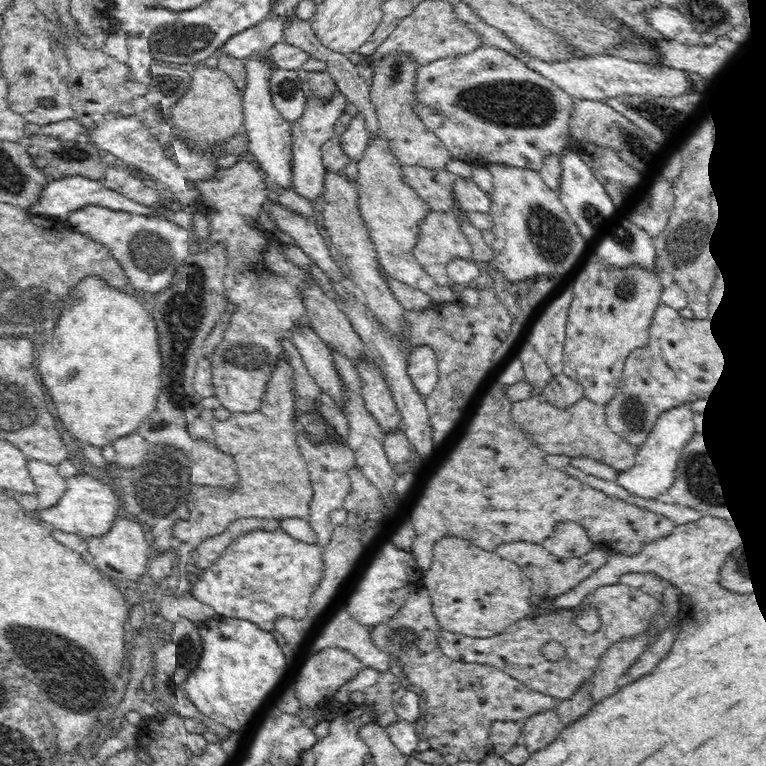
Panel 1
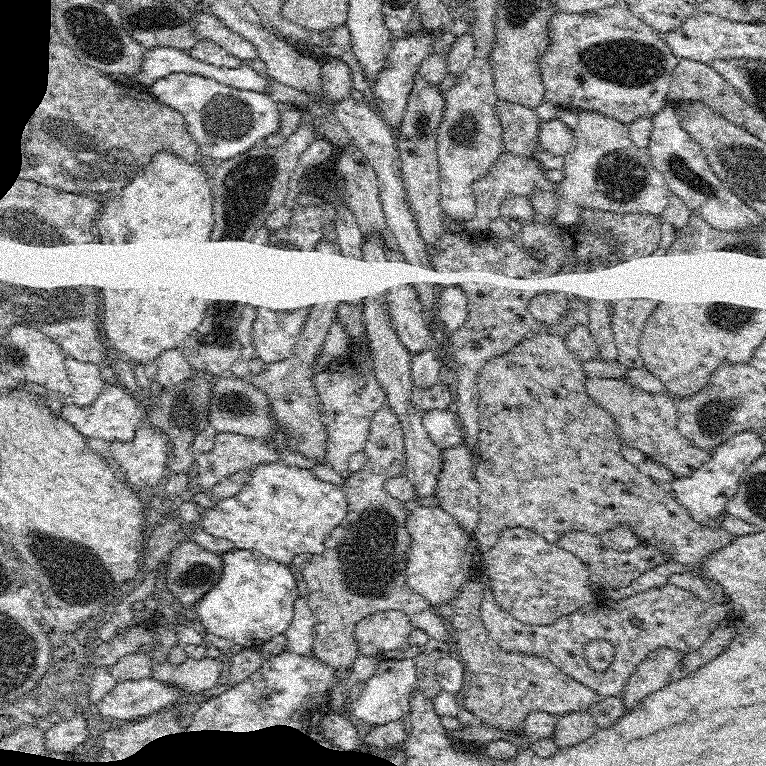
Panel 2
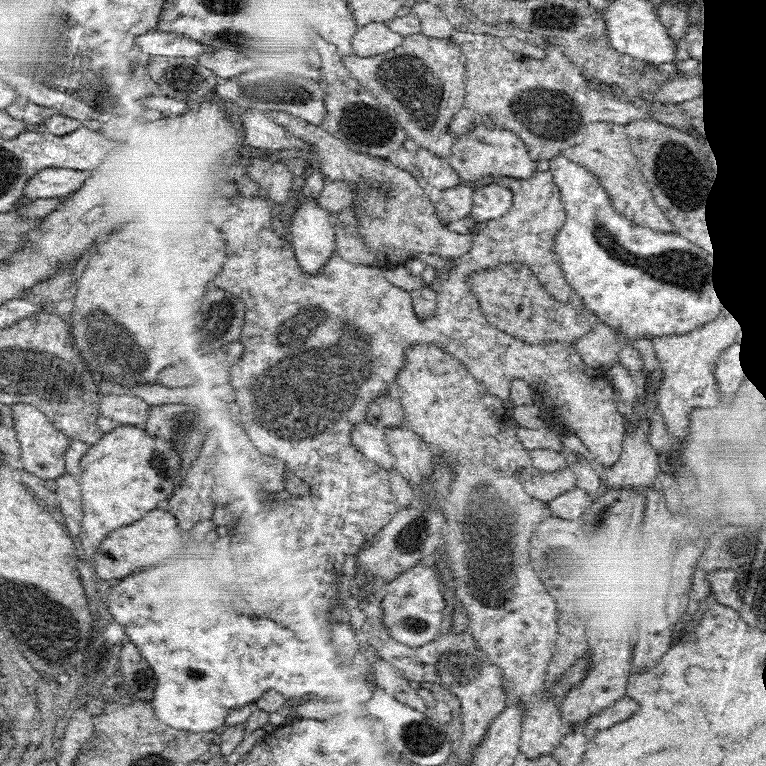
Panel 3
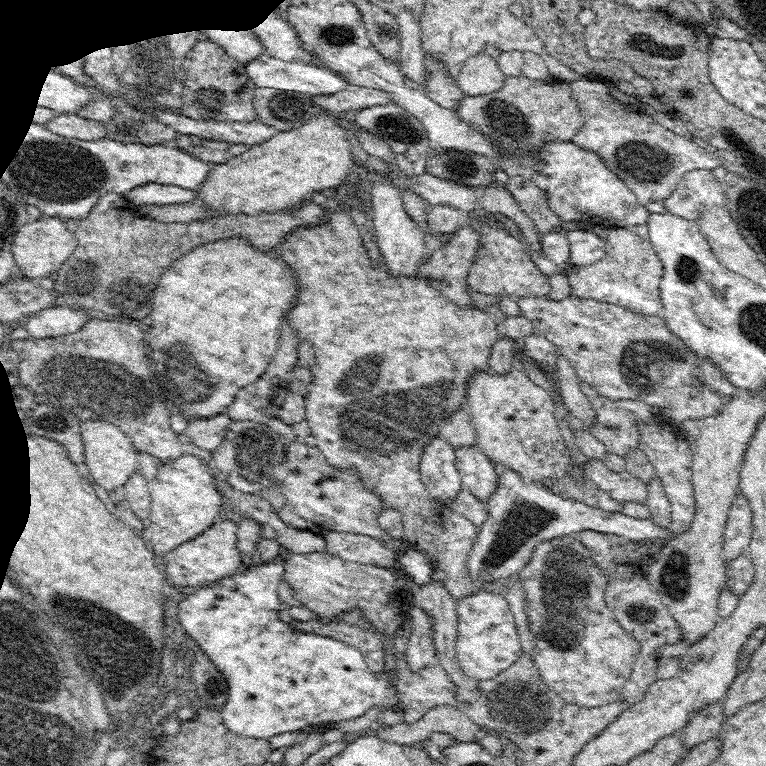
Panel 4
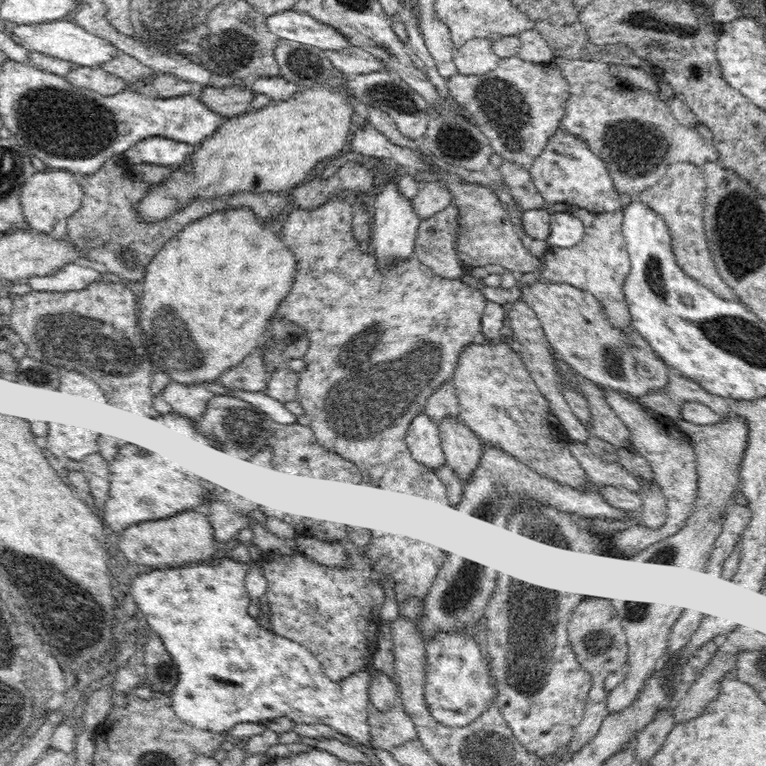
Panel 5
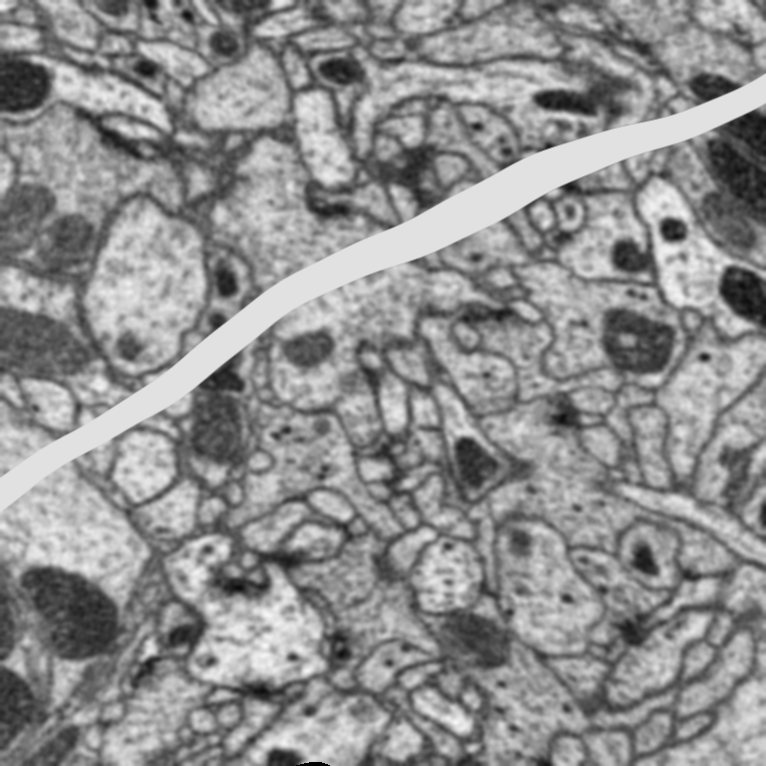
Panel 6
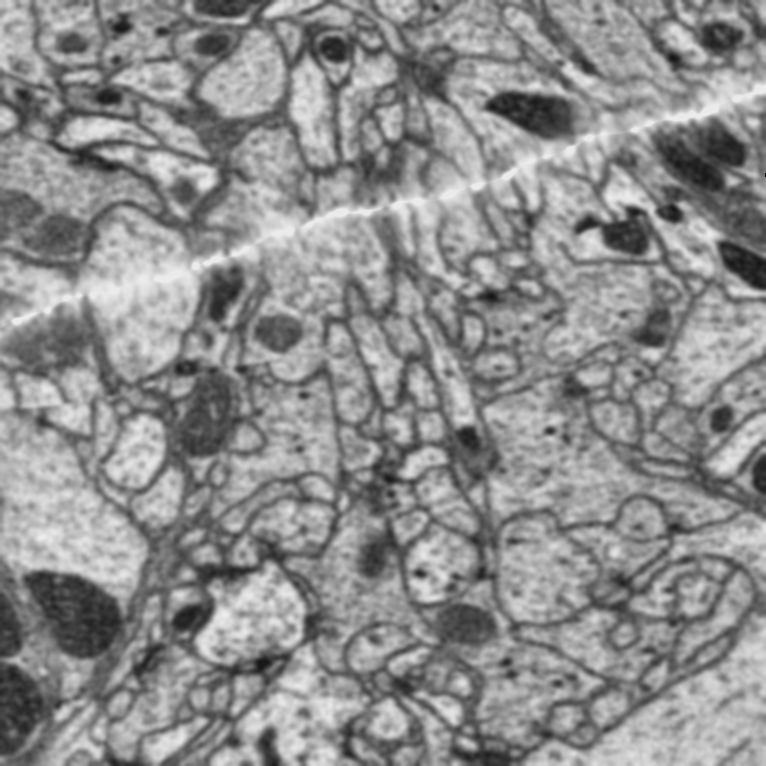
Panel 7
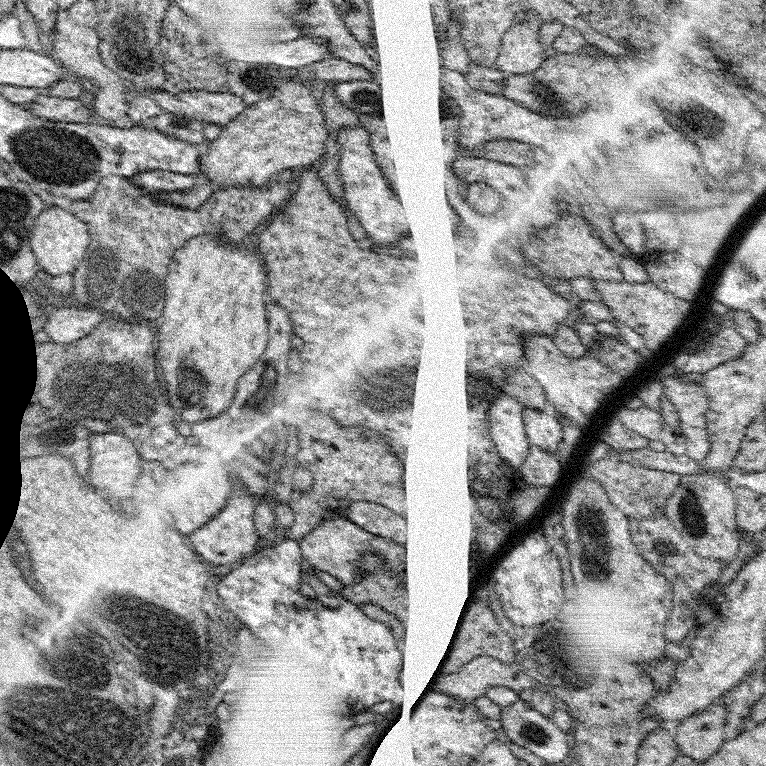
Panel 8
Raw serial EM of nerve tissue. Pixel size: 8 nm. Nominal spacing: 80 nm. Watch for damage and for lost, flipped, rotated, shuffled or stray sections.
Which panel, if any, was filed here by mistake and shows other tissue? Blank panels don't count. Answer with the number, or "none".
none

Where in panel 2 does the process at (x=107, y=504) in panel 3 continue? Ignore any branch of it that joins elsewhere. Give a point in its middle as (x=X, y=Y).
(x=117, y=415)

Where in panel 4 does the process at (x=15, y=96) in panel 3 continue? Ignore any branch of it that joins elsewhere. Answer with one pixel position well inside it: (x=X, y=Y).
(x=48, y=89)

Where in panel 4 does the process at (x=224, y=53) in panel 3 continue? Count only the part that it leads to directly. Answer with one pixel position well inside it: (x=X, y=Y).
(x=354, y=98)

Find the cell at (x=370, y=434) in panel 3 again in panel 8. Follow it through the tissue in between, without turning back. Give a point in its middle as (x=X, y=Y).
(x=512, y=439)

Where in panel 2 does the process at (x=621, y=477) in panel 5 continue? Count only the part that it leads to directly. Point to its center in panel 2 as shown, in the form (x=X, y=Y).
(x=649, y=422)

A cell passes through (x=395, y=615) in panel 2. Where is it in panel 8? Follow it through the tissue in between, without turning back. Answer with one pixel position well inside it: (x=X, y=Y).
(x=483, y=673)

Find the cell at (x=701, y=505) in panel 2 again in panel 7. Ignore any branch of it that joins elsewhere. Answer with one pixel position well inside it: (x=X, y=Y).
(x=726, y=463)

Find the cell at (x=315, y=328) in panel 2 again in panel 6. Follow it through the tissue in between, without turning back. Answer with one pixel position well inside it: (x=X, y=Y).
(x=311, y=452)

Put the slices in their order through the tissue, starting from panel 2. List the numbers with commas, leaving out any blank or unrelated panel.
2, 1, 7, 6, 8, 4, 5, 3

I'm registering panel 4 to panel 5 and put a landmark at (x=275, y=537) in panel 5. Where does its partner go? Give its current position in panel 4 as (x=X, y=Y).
(x=304, y=537)

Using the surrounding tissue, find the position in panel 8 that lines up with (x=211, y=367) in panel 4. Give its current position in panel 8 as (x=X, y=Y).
(x=217, y=364)

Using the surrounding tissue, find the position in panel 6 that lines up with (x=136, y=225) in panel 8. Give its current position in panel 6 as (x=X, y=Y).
(x=82, y=170)

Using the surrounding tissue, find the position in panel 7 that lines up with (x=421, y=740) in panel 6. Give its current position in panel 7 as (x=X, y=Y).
(x=414, y=727)

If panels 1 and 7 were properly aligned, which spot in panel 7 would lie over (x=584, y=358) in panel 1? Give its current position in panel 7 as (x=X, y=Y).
(x=680, y=358)

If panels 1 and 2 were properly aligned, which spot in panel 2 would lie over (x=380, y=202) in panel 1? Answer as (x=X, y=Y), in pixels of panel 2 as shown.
(x=462, y=134)

